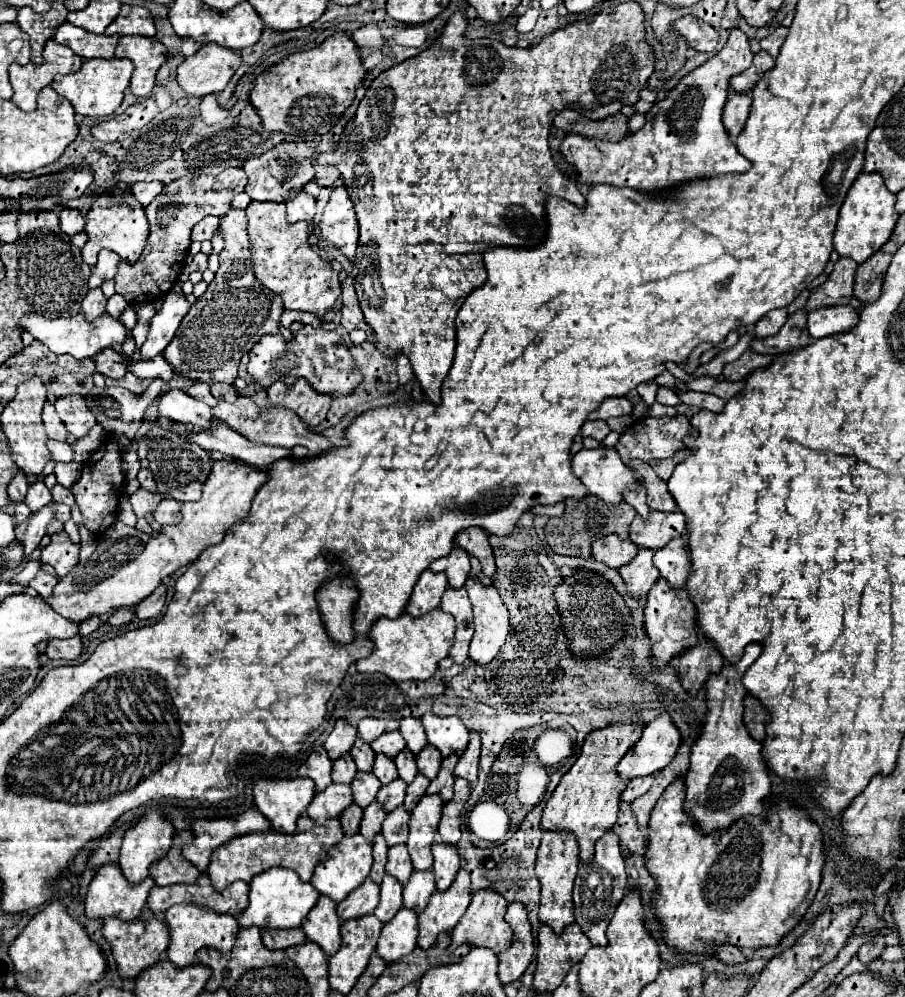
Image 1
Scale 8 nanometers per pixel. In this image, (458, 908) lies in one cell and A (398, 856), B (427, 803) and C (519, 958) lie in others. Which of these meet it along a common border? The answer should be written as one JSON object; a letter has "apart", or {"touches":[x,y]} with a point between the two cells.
{"A":"apart","B":"apart","C":"apart"}

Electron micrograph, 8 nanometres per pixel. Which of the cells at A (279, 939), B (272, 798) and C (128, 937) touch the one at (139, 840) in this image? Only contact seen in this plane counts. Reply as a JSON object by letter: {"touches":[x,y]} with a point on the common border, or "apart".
{"A":"apart","B":"apart","C":"apart"}

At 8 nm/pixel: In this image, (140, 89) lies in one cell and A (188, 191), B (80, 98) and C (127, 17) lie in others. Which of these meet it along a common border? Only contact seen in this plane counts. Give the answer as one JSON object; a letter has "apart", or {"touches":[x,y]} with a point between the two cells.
{"A":"apart","B":{"touches":[131,62]},"C":{"touches":[138,34]}}

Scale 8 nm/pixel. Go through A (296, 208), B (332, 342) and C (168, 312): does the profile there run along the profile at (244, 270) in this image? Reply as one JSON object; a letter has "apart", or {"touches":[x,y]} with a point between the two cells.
{"A":"apart","B":{"touches":[259,339]},"C":{"touches":[177,329]}}

